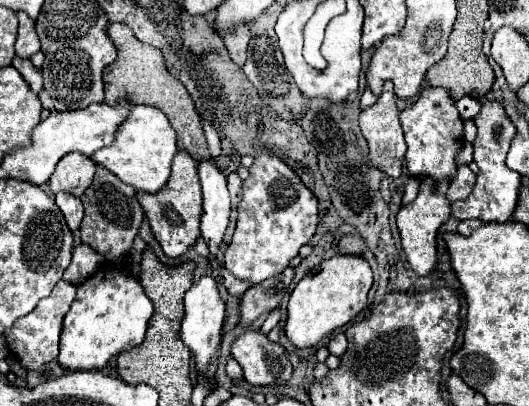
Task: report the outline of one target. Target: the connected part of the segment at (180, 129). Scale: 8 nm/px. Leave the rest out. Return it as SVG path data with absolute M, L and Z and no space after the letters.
M110 24L108 26L108 36L112 38L116 50L118 50L118 58L104 68L102 72L102 80L104 80L104 102L106 104L114 104L116 98L124 96L124 94L132 94L132 98L136 100L136 104L150 104L154 108L158 108L160 112L166 114L166 118L170 120L172 128L178 134L178 148L192 154L192 158L196 162L206 160L210 156L208 146L206 146L206 138L202 132L202 124L200 124L200 116L194 108L192 98L188 96L188 90L184 88L184 84L180 84L166 68L164 64L164 56L158 48L152 48L148 44L142 44L134 32L126 26L126 24Z

